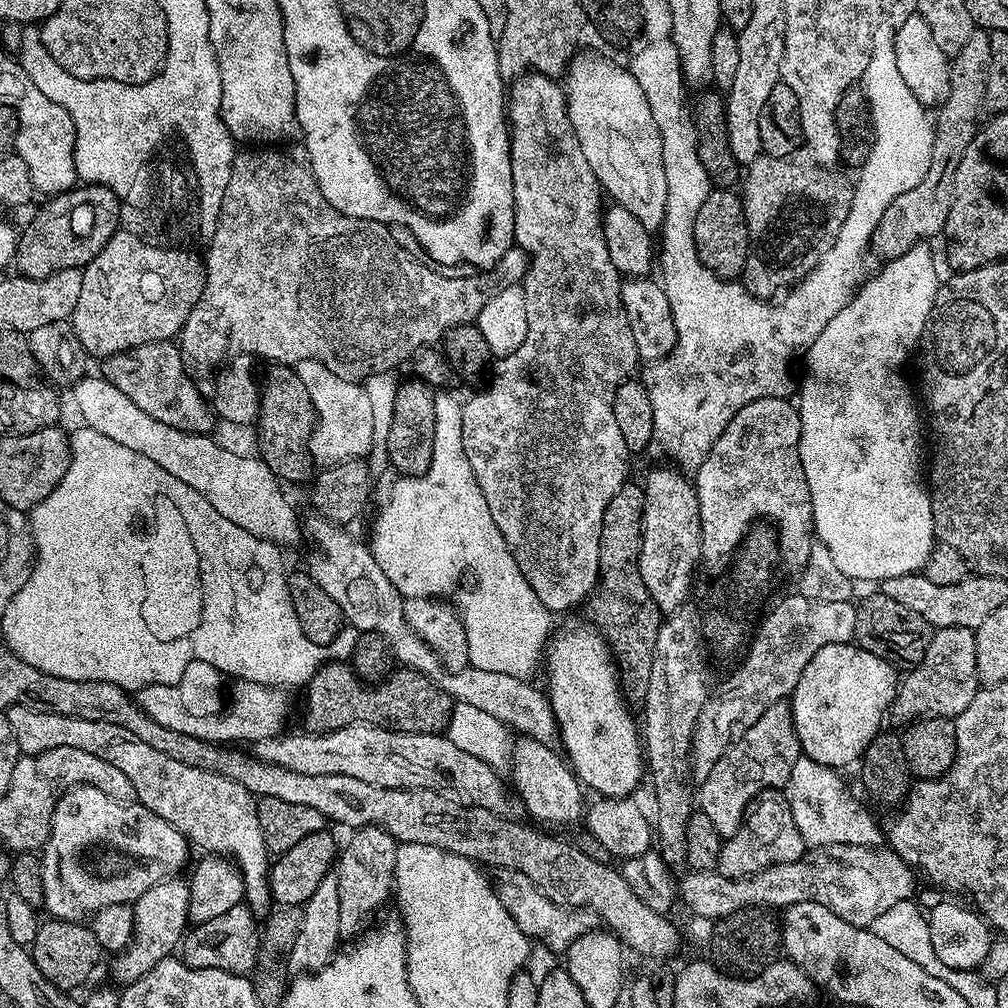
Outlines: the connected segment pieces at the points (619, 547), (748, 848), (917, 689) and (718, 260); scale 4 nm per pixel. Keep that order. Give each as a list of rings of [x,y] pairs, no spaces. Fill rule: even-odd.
[[[625,483],[610,498],[602,522],[600,539],[600,583],[598,591],[586,601],[587,619],[603,636],[618,665],[625,697],[643,702],[650,682],[650,666],[654,666],[654,646],[662,623],[660,608],[650,598],[640,573],[640,523],[644,517],[644,489],[639,483]]]
[[[769,790],[760,793],[752,801],[738,831],[723,841],[715,871],[726,878],[741,879],[775,864],[803,860],[805,855],[806,845],[791,816],[791,808],[785,793],[780,790]]]
[[[950,625],[948,628],[937,628],[926,646],[926,654],[916,664],[903,673],[892,700],[890,720],[899,726],[907,726],[913,720],[927,720],[929,716],[952,720],[960,716],[974,694],[981,687],[976,663],[974,662],[974,642],[976,634],[973,629]]]
[[[713,187],[706,202],[698,206],[698,214],[694,218],[694,246],[698,250],[698,258],[702,258],[708,269],[721,280],[743,277],[748,257],[748,227],[744,217],[744,202],[739,191]]]

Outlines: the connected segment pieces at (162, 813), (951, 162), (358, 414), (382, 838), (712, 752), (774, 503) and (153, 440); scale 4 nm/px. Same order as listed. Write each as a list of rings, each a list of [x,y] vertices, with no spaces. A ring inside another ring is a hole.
[[[18,706],[7,709],[10,718],[10,726],[18,738],[18,746],[21,753],[26,756],[42,754],[46,750],[54,750],[58,746],[74,746],[78,750],[86,750],[90,754],[98,754],[98,758],[106,758],[106,762],[114,762],[136,791],[135,799],[145,804],[158,818],[166,818],[170,826],[174,826],[185,838],[189,845],[205,848],[208,854],[219,854],[225,858],[231,858],[236,867],[240,869],[244,877],[243,903],[249,904],[254,911],[263,913],[273,903],[272,891],[268,885],[268,869],[270,867],[270,853],[266,842],[262,838],[262,826],[258,822],[258,810],[256,809],[257,797],[233,780],[227,780],[216,772],[207,772],[204,768],[191,768],[186,762],[178,762],[178,758],[170,758],[162,754],[162,750],[154,750],[154,746],[146,746],[142,738],[130,734],[126,726],[118,726],[109,720],[83,720],[82,718],[70,718],[53,712],[34,710],[26,706]]]
[[[973,30],[970,38],[966,38],[962,50],[958,50],[958,54],[950,60],[950,94],[934,116],[934,146],[930,170],[926,170],[926,178],[922,178],[916,188],[906,190],[906,194],[894,198],[894,202],[886,206],[886,214],[882,214],[882,222],[878,222],[872,235],[872,244],[875,247],[880,247],[882,251],[888,252],[887,254],[895,253],[897,249],[905,252],[915,244],[927,241],[927,236],[932,236],[935,232],[936,235],[943,233],[944,223],[950,214],[954,174],[958,170],[958,162],[962,162],[962,154],[966,154],[966,146],[970,146],[982,120],[980,107],[983,109],[986,104],[984,95],[989,66],[990,35],[984,30]]]
[[[303,360],[294,367],[298,378],[302,378],[306,385],[310,402],[314,402],[316,411],[316,428],[308,440],[313,461],[320,466],[331,466],[367,457],[378,433],[370,407],[370,397],[367,396],[363,383],[338,378],[334,370],[317,360]]]
[[[376,825],[355,829],[352,838],[337,855],[334,870],[338,878],[338,924],[341,937],[361,935],[368,927],[369,920],[388,898],[394,886],[397,862],[397,841],[393,836]]]
[[[793,594],[785,600],[778,601],[773,606],[772,613],[761,624],[759,621],[746,649],[748,657],[741,662],[740,669],[733,676],[728,676],[721,682],[717,692],[715,689],[709,695],[708,701],[702,706],[702,714],[698,714],[690,757],[690,776],[697,785],[706,782],[706,774],[714,770],[714,762],[718,762],[722,754],[726,754],[726,750],[740,733],[754,726],[754,722],[758,722],[758,718],[762,718],[762,714],[766,714],[770,706],[787,701],[791,697],[792,691],[798,686],[798,678],[802,678],[802,670],[806,670],[806,662],[810,662],[810,658],[814,658],[814,654],[822,650],[822,646],[853,643],[856,634],[856,609],[857,605],[852,600],[818,602]]]
[[[771,396],[742,406],[742,410],[730,418],[718,442],[710,446],[710,454],[706,454],[702,466],[696,469],[694,487],[700,511],[700,554],[703,563],[723,565],[757,522],[767,522],[775,529],[783,567],[785,564],[796,574],[808,563],[810,550],[814,547],[812,499],[800,461],[800,414],[791,399]]]
[[[85,375],[84,379],[79,380],[71,389],[72,396],[76,399],[76,408],[84,419],[81,421],[87,427],[98,430],[98,434],[106,434],[106,438],[118,442],[120,448],[134,450],[136,456],[150,458],[151,463],[158,462],[161,472],[174,474],[174,478],[182,482],[186,488],[198,490],[198,494],[206,498],[208,504],[214,506],[214,510],[222,514],[224,520],[231,522],[233,528],[246,530],[250,536],[262,538],[273,546],[299,542],[300,532],[302,536],[302,520],[300,524],[295,508],[288,501],[287,494],[280,489],[281,481],[259,455],[243,456],[232,448],[223,448],[218,441],[211,440],[213,438],[211,435],[183,432],[174,426],[166,426],[166,422],[158,422],[158,418],[146,414],[146,410],[134,406],[134,402],[130,402],[130,398],[126,398],[126,394],[122,394],[122,390],[118,390],[109,380],[105,380],[103,375],[92,375]]]

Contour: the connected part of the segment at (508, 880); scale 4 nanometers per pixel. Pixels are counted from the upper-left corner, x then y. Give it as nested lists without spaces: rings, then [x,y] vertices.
[[[505,868],[495,869],[491,877],[492,887],[495,888],[502,906],[518,922],[518,930],[526,934],[529,941],[545,944],[552,952],[567,953],[575,940],[582,938],[582,934],[593,931],[597,927],[598,917],[588,908],[569,908],[566,904],[555,904],[526,874],[518,874],[518,870],[506,870]]]

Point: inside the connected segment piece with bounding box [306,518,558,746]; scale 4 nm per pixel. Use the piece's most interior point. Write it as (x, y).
(344, 567)

